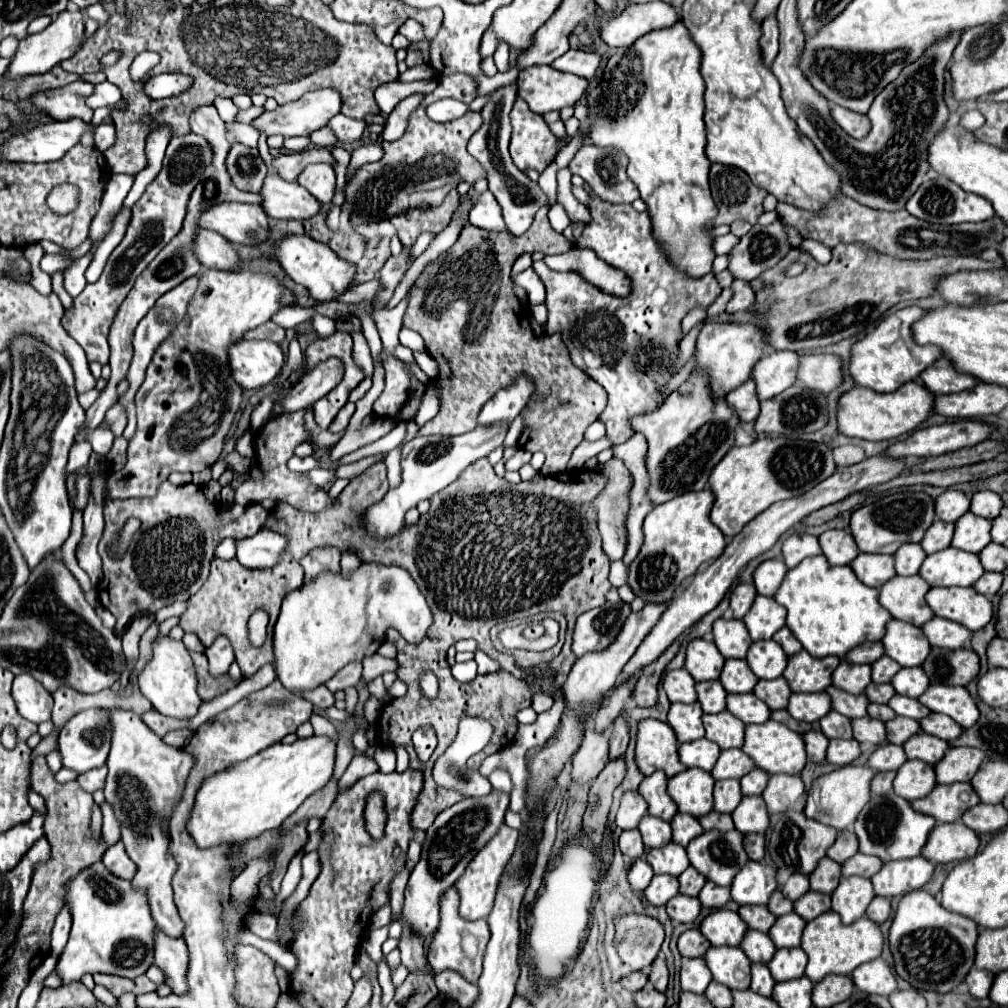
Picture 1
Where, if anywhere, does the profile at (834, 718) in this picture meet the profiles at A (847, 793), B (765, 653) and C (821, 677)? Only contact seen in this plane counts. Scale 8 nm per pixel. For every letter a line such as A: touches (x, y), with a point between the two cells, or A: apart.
A: apart
B: apart
C: apart

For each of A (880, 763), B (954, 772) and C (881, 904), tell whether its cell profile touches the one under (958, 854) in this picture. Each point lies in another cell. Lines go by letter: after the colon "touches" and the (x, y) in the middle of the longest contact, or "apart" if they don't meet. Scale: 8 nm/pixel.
A: apart
B: apart
C: apart

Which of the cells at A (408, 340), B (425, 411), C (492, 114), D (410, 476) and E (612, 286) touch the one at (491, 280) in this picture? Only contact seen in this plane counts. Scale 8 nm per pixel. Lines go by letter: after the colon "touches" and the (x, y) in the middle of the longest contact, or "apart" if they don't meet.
A: touches (417, 333)
B: touches (438, 400)
C: touches (531, 222)
D: touches (450, 435)
E: touches (566, 251)

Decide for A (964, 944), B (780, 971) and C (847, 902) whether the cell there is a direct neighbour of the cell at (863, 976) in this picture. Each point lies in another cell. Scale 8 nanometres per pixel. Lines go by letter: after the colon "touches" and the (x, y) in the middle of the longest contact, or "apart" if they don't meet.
A: touches (895, 974)
B: apart
C: apart

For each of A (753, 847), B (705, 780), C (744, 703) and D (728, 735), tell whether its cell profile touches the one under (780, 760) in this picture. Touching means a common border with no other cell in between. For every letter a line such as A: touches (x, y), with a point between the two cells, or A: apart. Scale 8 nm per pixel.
A: apart
B: apart
C: touches (757, 723)
D: touches (744, 736)

